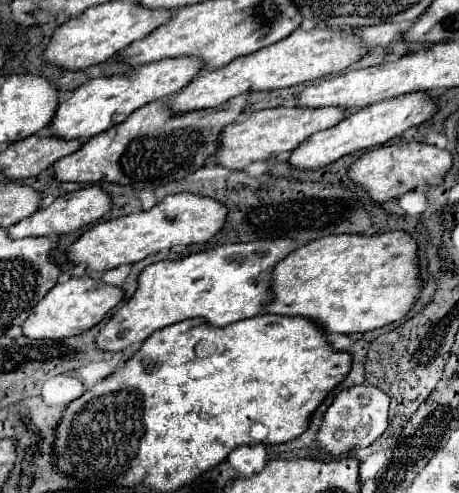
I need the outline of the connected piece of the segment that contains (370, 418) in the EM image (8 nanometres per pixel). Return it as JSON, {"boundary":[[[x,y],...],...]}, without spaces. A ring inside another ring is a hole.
{"boundary":[[[353,385],[349,389],[339,391],[321,419],[321,427],[315,435],[317,447],[325,455],[335,459],[355,447],[369,447],[387,429],[387,409],[389,397],[373,385]]]}

